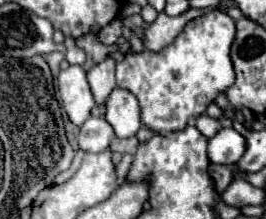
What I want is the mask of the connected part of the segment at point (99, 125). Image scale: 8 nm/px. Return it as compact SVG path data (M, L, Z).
M91 116L79 130L79 146L85 152L103 152L111 144L113 136L115 132L111 130L111 124L105 118Z

